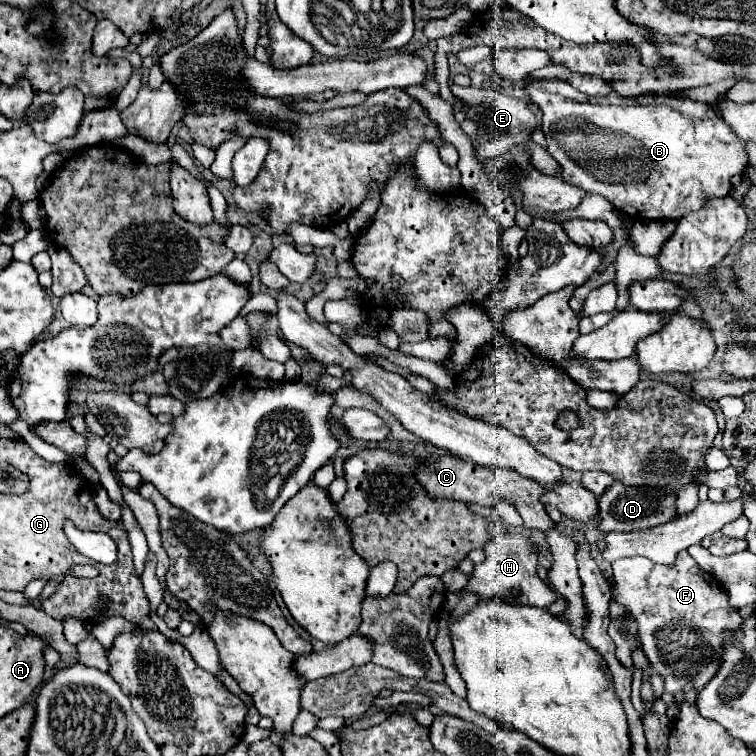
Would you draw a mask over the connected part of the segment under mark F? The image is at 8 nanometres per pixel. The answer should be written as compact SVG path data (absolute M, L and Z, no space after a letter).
M687 550L679 552L675 566L669 568L655 564L647 558L634 556L613 562L612 572L615 578L612 596L617 602L621 602L621 606L627 608L629 614L633 614L639 626L639 642L651 662L651 670L665 678L665 692L679 692L687 682L693 682L695 688L701 690L719 668L721 642L727 638L729 632L739 630L741 624L741 616L729 606L729 596L723 586L715 580L715 576L699 568L699 564L691 558Z

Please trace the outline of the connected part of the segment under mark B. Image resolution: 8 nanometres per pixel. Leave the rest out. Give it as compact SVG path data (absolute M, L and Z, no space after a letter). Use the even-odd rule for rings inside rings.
M549 80L529 82L527 94L543 112L541 130L547 138L547 152L563 168L563 180L583 188L585 192L605 196L617 210L635 220L675 220L687 212L699 210L707 198L727 196L731 192L729 178L743 174L747 168L749 156L745 142L729 134L729 128L709 104L697 102L695 114L689 116L683 116L665 104L605 106L551 94Z

